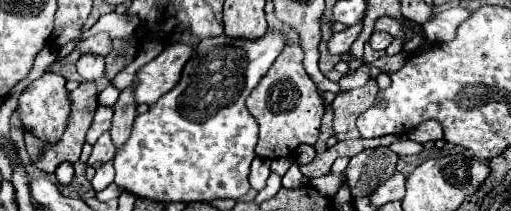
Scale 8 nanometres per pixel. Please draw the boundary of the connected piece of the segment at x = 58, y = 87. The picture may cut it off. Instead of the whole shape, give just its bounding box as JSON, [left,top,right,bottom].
[19,72,69,142]

